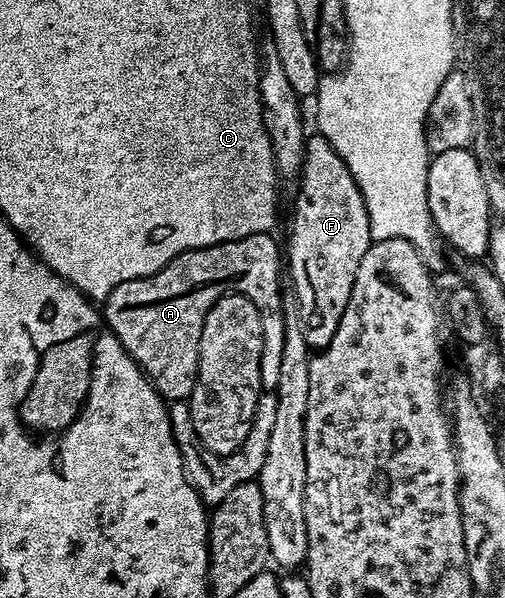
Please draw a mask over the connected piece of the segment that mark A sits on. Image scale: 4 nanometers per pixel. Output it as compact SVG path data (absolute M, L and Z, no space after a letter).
M259 232L205 248L192 248L175 256L152 276L122 282L122 286L115 288L103 301L104 323L165 401L184 402L189 399L199 370L199 339L204 319L211 307L228 293L248 296L261 312L265 328L261 386L264 390L275 390L278 386L286 330L280 288L282 248L276 245L274 237Z

